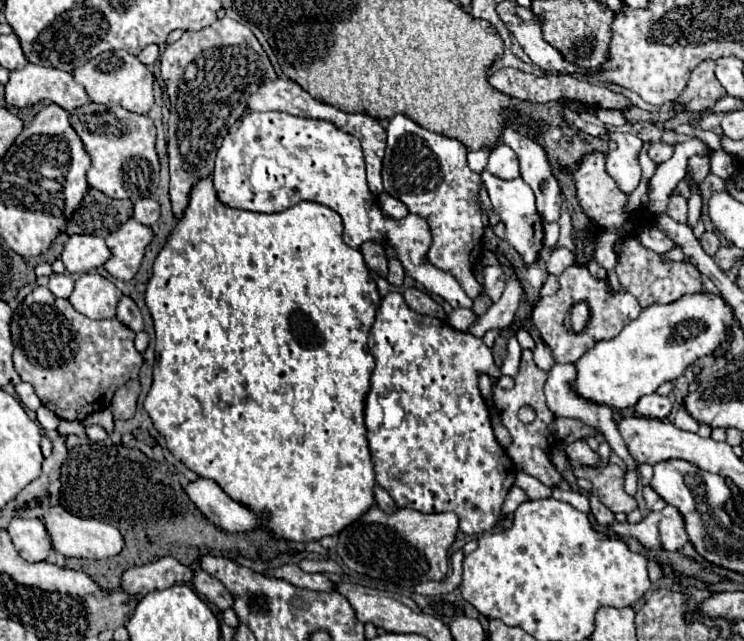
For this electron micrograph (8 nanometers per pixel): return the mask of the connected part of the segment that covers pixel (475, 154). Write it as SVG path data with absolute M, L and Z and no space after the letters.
M481 149L481 151L469 151L467 153L467 165L471 171L475 173L481 173L487 165L487 157L489 157L489 149Z

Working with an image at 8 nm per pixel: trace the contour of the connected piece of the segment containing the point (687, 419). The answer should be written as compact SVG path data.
M679 409L679 411L677 411L673 423L675 423L679 429L683 429L683 431L693 431L693 433L695 433L697 427L699 427L697 421L695 421L695 419L685 411L685 409Z

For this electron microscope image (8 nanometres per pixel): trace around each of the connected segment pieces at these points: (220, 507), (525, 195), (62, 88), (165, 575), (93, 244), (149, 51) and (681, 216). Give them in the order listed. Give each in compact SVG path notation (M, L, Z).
M199 477L187 483L183 489L197 505L197 509L217 527L231 533L241 533L259 527L259 517L245 505L233 501L213 479Z
M487 171L481 173L481 179L483 179L487 193L491 197L493 211L497 211L501 221L505 223L507 243L521 255L525 265L535 263L539 257L539 251L543 247L543 219L539 217L539 213L535 209L535 195L533 195L531 187L521 177L513 179L513 181L505 181L505 179L499 179Z
M27 63L23 69L11 71L9 83L5 85L5 101L19 109L27 107L27 105L35 105L37 101L45 101L45 103L57 103L59 107L73 111L73 109L85 105L89 101L89 97L87 97L87 91L83 89L83 85L75 83L71 73L53 69L53 67L41 67L41 65Z
M163 557L155 563L133 567L123 573L121 589L131 591L139 599L143 599L151 591L161 591L167 587L173 587L175 583L191 583L193 581L193 569L181 565L173 557Z
M71 235L63 249L63 263L69 273L87 273L111 257L105 239L95 235Z
M149 45L149 47L145 47L145 49L137 55L137 59L139 59L141 63L149 65L149 67L157 61L157 57L159 57L159 49L157 49L157 45Z
M671 195L667 215L673 217L675 221L679 221L679 223L687 223L687 201L679 195Z

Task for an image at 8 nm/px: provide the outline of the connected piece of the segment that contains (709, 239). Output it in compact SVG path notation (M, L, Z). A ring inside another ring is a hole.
M705 231L703 237L699 239L699 243L701 243L705 253L713 255L719 249L719 235L717 235L717 231Z

